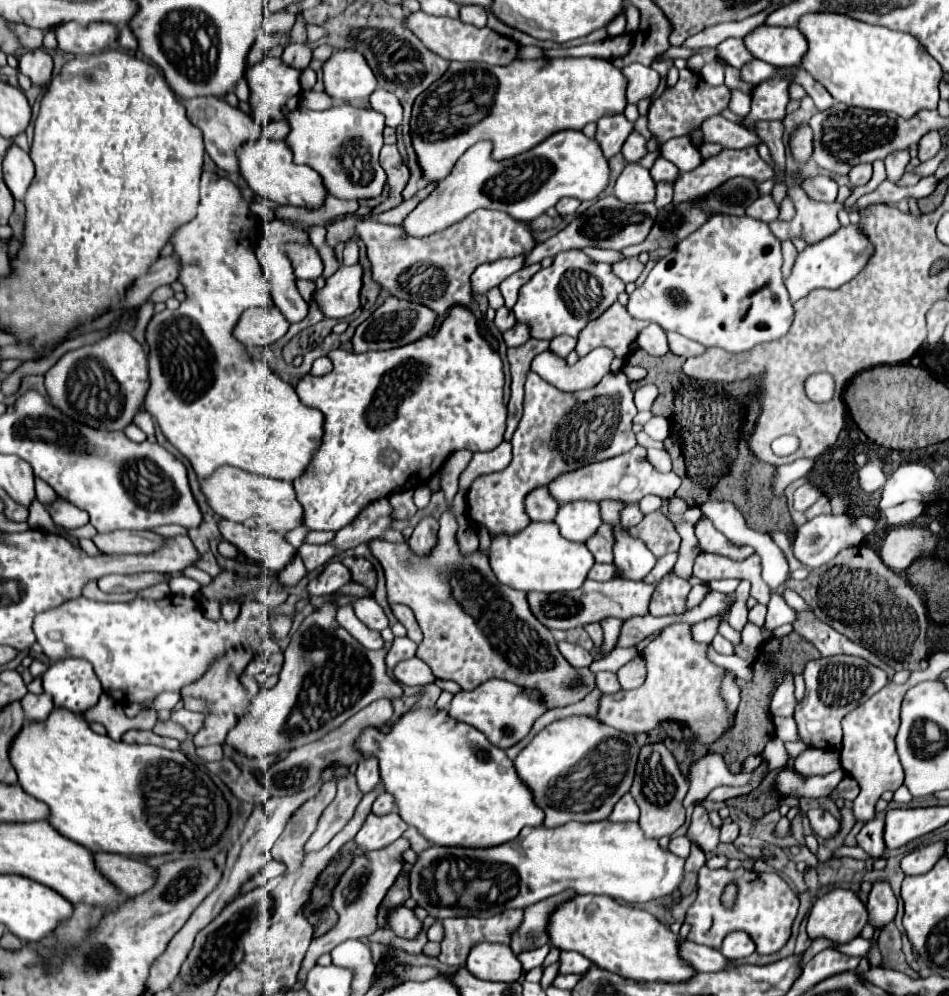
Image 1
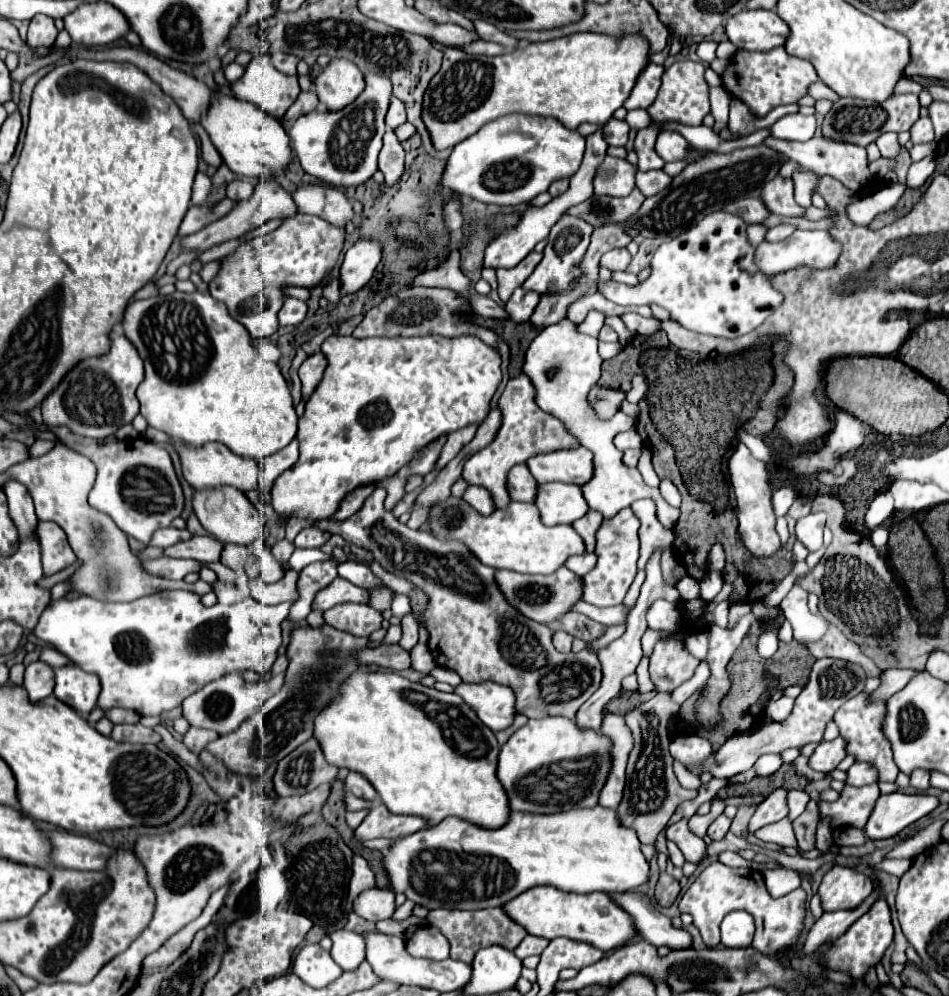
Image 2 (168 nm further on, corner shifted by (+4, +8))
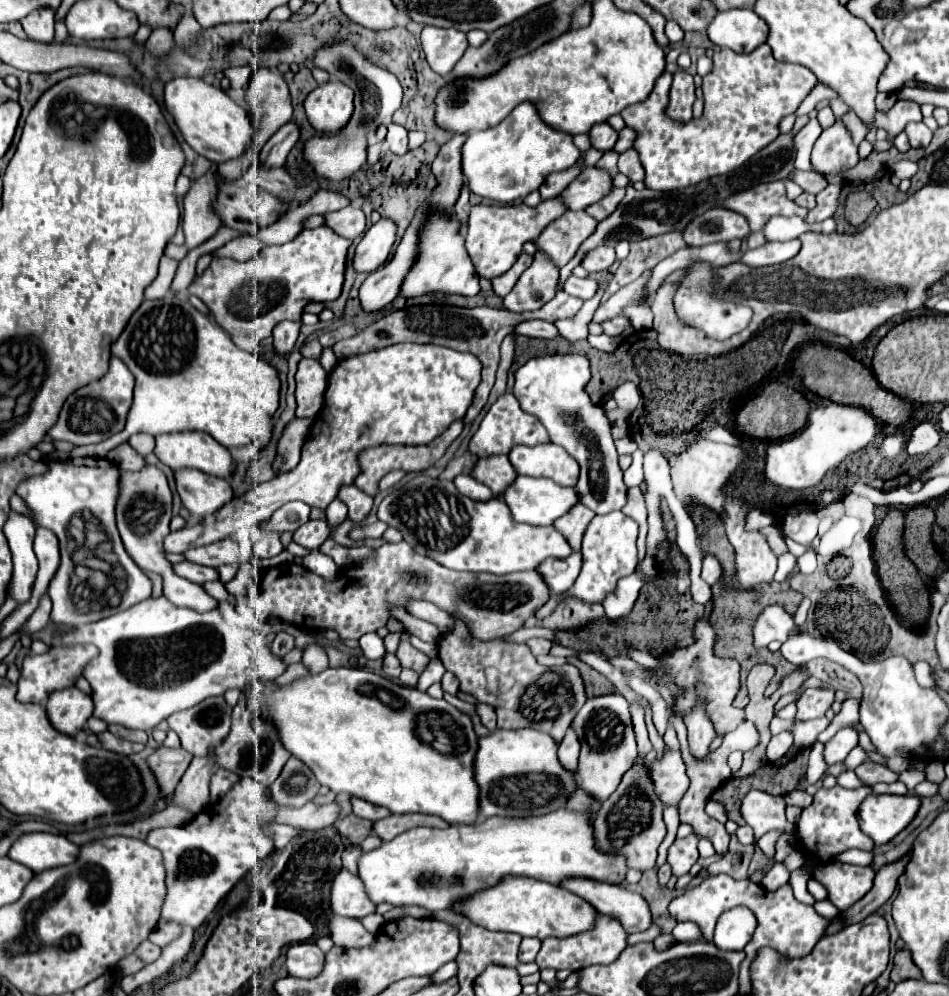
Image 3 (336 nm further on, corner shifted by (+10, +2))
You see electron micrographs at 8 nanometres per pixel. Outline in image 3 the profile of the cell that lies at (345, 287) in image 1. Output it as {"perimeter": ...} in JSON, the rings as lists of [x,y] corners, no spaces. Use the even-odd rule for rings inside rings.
{"perimeter":[[[382,217],[364,233],[362,241],[356,245],[354,269],[358,273],[376,271],[388,259],[394,241],[396,241],[396,223],[392,219]]]}

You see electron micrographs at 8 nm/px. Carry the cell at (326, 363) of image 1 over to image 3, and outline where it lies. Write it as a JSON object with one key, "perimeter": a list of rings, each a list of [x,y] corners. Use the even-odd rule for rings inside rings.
{"perimeter":[[[302,359],[296,373],[296,415],[316,417],[324,407],[328,375],[316,359]]]}

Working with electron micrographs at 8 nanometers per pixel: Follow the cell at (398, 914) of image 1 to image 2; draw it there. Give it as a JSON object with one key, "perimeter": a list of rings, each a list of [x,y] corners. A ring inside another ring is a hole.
{"perimeter":[[[368,889],[360,893],[360,897],[354,903],[354,913],[368,921],[380,921],[380,919],[390,919],[396,911],[396,901],[394,893],[388,889]]]}

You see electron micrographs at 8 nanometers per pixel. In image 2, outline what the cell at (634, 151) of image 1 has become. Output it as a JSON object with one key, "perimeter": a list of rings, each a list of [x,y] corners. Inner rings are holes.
{"perimeter":[[[610,119],[604,127],[604,139],[608,145],[626,145],[628,143],[628,133],[630,133],[630,125],[626,121],[618,121],[618,119]]]}

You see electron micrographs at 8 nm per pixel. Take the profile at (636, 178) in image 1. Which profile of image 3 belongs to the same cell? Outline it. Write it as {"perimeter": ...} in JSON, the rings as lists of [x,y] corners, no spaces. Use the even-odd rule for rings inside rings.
{"perimeter":[[[586,167],[580,177],[576,177],[562,193],[560,199],[568,211],[580,211],[588,205],[600,201],[612,187],[612,179],[606,171],[596,167]]]}

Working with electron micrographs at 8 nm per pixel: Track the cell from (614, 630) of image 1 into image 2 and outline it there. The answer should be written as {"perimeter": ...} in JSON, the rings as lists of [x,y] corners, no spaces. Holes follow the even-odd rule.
{"perimeter":[[[622,509],[614,519],[604,523],[604,531],[606,533],[598,533],[596,535],[596,557],[598,563],[596,567],[582,579],[584,581],[584,601],[596,605],[596,607],[612,607],[612,605],[620,605],[630,583],[634,581],[636,575],[636,561],[638,561],[638,527],[640,521],[634,515],[634,511]]]}

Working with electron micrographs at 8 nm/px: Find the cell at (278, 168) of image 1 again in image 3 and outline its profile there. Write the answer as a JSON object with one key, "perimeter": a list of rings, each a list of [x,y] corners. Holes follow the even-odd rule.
{"perimeter":[[[174,77],[164,85],[164,103],[174,117],[184,141],[202,157],[222,163],[244,153],[256,135],[256,127],[248,111],[226,95],[220,87],[214,87],[200,77]]]}

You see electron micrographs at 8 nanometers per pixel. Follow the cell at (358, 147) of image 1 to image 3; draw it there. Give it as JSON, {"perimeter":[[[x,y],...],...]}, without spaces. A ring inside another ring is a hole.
{"perimeter":[[[340,41],[340,43],[328,43],[328,47],[318,47],[312,61],[318,69],[330,73],[332,79],[340,79],[344,85],[348,85],[356,93],[354,115],[348,121],[348,125],[338,133],[314,137],[310,143],[306,143],[306,151],[304,151],[306,161],[314,167],[314,173],[318,177],[342,181],[352,177],[366,163],[366,133],[374,131],[380,123],[390,121],[394,111],[400,107],[402,87],[396,75],[376,67],[374,63],[368,63],[368,59],[364,59],[360,51],[356,51],[354,43]]]}

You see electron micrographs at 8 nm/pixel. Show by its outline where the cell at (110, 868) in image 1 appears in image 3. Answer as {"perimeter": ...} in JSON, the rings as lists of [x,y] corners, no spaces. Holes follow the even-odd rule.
{"perimeter":[[[22,833],[8,851],[10,859],[30,867],[34,873],[72,863],[76,855],[78,845],[72,845],[66,837],[52,833]]]}

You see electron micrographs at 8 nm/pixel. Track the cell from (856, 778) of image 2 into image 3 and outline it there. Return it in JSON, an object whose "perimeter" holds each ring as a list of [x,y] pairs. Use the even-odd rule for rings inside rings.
{"perimeter":[[[864,761],[864,763],[858,765],[854,771],[856,771],[856,775],[858,775],[864,783],[868,783],[870,787],[876,785],[876,783],[880,783],[880,781],[892,783],[892,781],[898,779],[898,773],[894,773],[892,769],[888,769],[888,767],[884,767],[884,765],[872,763],[872,761]]]}

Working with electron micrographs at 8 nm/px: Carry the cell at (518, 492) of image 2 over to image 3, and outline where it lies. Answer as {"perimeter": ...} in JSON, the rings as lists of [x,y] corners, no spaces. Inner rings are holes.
{"perimeter":[[[490,455],[490,457],[478,459],[470,475],[480,483],[484,483],[486,487],[490,487],[492,493],[498,493],[506,485],[510,485],[518,473],[508,461],[508,455]]]}

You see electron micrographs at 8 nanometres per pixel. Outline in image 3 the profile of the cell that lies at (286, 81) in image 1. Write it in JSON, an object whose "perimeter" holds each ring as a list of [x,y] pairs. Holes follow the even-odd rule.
{"perimeter":[[[244,65],[244,67],[230,67],[224,71],[224,77],[230,79],[232,83],[232,89],[244,89],[250,79],[252,79],[252,67]]]}

